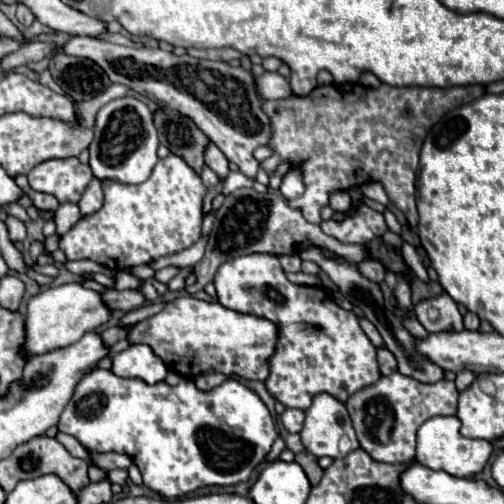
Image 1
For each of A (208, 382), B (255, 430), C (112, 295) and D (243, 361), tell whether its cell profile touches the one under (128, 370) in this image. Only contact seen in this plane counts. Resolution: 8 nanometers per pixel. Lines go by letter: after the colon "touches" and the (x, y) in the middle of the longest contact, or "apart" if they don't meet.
A: apart
B: touches (136, 377)
C: apart
D: touches (154, 353)

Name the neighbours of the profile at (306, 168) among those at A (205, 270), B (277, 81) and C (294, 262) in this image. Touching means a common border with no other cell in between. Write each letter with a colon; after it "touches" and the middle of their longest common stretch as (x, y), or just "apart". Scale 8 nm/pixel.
A: touches (302, 214)
B: touches (279, 98)
C: apart

